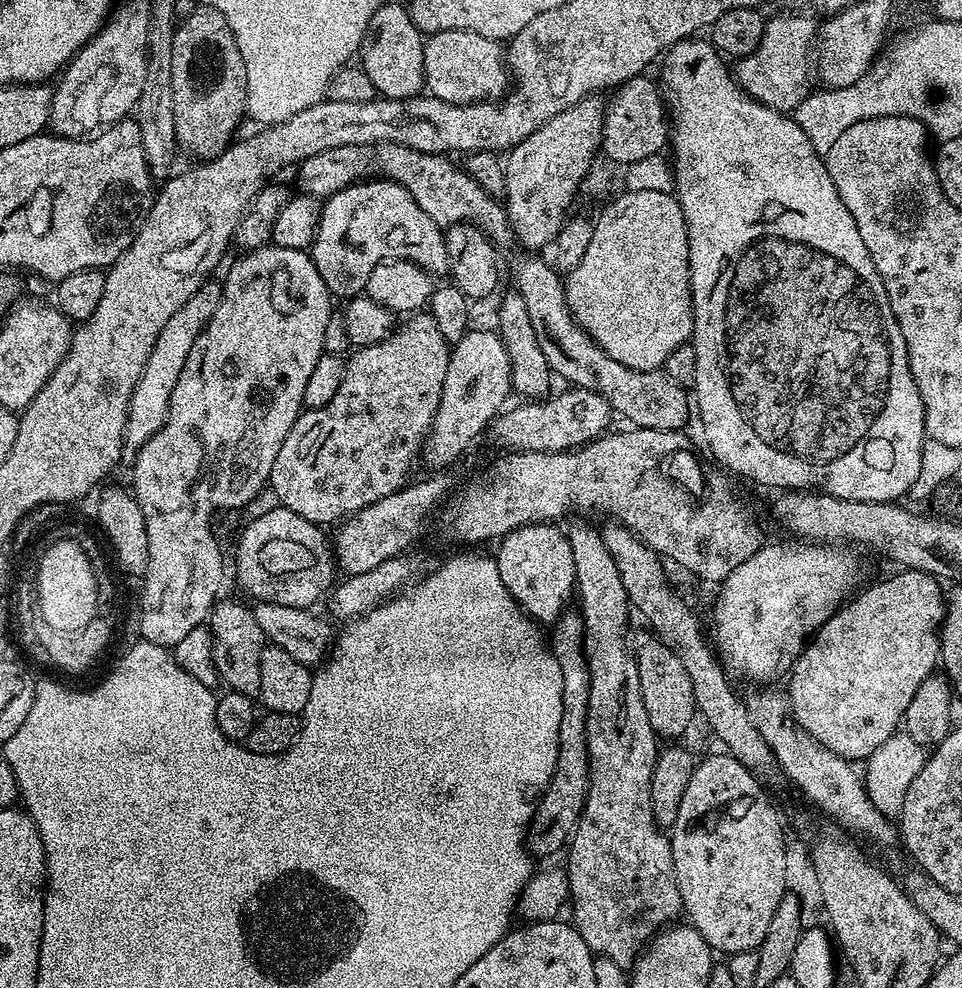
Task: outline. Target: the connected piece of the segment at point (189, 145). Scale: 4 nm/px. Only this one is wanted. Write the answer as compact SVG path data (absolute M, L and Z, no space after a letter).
M198 6L185 20L176 25L173 36L173 57L171 59L171 89L173 90L173 118L176 131L176 143L192 156L200 156L201 161L220 156L233 143L237 135L236 127L240 119L245 119L246 102L246 62L242 62L242 50L234 38L234 30L218 14L218 10Z

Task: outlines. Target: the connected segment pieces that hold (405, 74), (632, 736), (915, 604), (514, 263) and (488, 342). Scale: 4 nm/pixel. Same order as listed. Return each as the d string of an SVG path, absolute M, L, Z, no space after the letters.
M381 3L378 10L370 18L366 26L366 34L360 43L358 53L359 67L363 68L364 73L374 82L377 93L385 100L408 100L412 96L419 96L425 91L424 83L424 42L419 26L412 21L412 16L403 3L388 4Z
M572 518L567 521L566 535L570 542L570 550L574 550L574 562L576 563L576 587L575 595L580 596L578 611L580 617L584 619L584 654L588 660L588 670L590 678L589 694L589 714L586 718L586 738L589 748L589 788L585 794L585 806L581 812L580 820L573 829L571 839L566 844L568 852L568 864L566 863L566 875L568 878L567 895L570 897L570 908L572 904L571 923L582 934L582 942L590 946L590 950L596 956L610 958L610 962L618 962L618 966L627 969L635 965L639 955L648 947L653 936L661 930L669 927L672 920L682 912L680 903L680 891L676 885L676 875L674 874L674 854L672 853L672 841L666 835L665 829L657 824L654 814L650 810L650 778L654 774L654 762L658 751L658 733L650 726L650 718L646 718L646 706L642 702L642 690L638 682L638 666L636 665L635 655L630 651L630 640L628 644L628 612L630 605L626 592L626 587L622 586L622 577L618 574L618 567L614 564L614 558L610 556L610 551L606 550L601 536L601 529L592 525L584 518Z
M900 570L897 576L888 576L885 580L880 580L877 584L870 585L868 589L865 587L863 590L857 591L845 603L844 607L833 614L816 631L816 635L805 643L803 652L796 657L796 663L787 677L787 680L789 680L788 688L786 687L786 695L795 723L799 724L802 730L808 731L826 750L833 751L834 754L840 755L849 762L857 762L856 760L864 762L874 754L874 750L878 750L882 746L882 742L886 742L891 736L897 735L904 718L906 706L910 706L914 694L918 694L918 686L922 686L922 682L926 682L926 678L933 675L938 668L940 659L940 625L944 622L944 609L946 607L946 592L943 587L940 589L940 584L941 581L937 577L931 576L928 572Z
M516 250L516 253L508 260L508 268L512 271L512 280L514 283L515 291L522 294L522 298L526 301L526 311L530 313L530 323L534 325L534 334L538 337L538 346L542 346L542 355L545 356L546 362L552 368L553 373L557 377L560 376L564 380L569 380L567 383L574 388L581 388L582 390L590 390L594 394L598 394L602 398L606 398L606 402L612 407L613 413L617 417L625 416L629 421L627 422L633 428L649 428L650 430L666 430L667 432L674 432L685 427L684 423L688 420L688 408L690 412L690 396L686 391L686 388L680 385L676 381L672 381L670 377L663 370L657 370L654 372L643 372L642 370L634 370L630 366L622 366L622 362L614 362L614 358L610 358L610 354L606 354L606 350L602 350L602 346L598 346L594 342L594 338L590 334L586 334L586 330L576 321L572 311L568 309L568 299L564 293L564 280L562 279L561 273L556 270L555 267L546 259L543 260L543 255L540 254L529 254L524 250Z
M473 327L457 344L451 345L438 410L422 444L422 460L432 467L429 469L448 470L444 468L450 467L475 442L476 435L489 427L509 403L508 396L513 395L506 346L499 331L491 331Z

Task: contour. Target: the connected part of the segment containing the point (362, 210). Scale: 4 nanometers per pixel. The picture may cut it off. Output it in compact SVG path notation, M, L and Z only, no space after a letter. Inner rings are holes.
M369 178L338 190L323 201L310 255L322 282L333 297L361 295L370 270L383 260L409 260L430 274L448 272L444 232L414 202L405 188L393 180Z

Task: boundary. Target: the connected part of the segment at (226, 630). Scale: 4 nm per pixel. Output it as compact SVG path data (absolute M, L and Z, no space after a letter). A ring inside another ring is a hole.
M221 599L210 613L210 631L212 649L216 663L216 675L224 680L229 689L256 698L260 694L260 659L266 647L266 637L262 626L258 626L258 618L254 618L249 605L239 604L236 600Z

